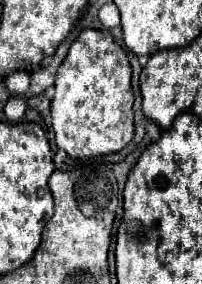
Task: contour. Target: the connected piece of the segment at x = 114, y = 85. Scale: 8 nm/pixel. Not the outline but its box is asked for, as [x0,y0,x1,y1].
[50,30,134,158]

